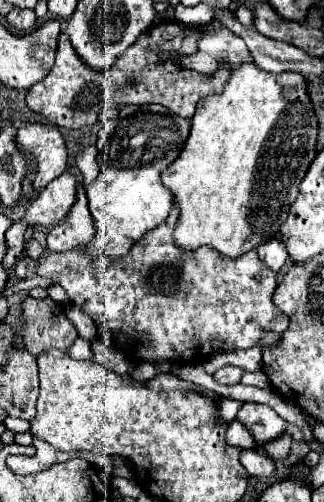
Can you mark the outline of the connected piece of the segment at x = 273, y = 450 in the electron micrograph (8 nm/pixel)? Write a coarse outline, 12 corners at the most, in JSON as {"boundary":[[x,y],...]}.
{"boundary":[[289,435],[267,443],[265,453],[277,463],[291,453]]}

